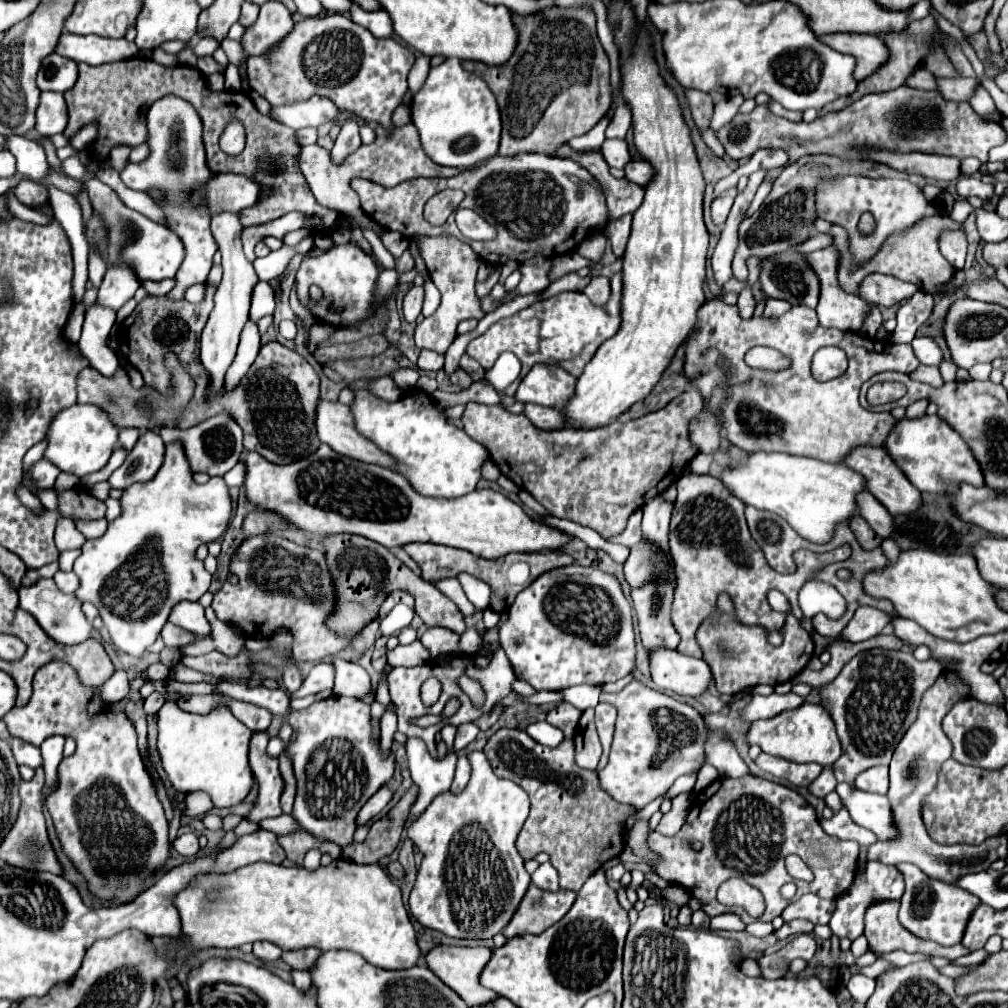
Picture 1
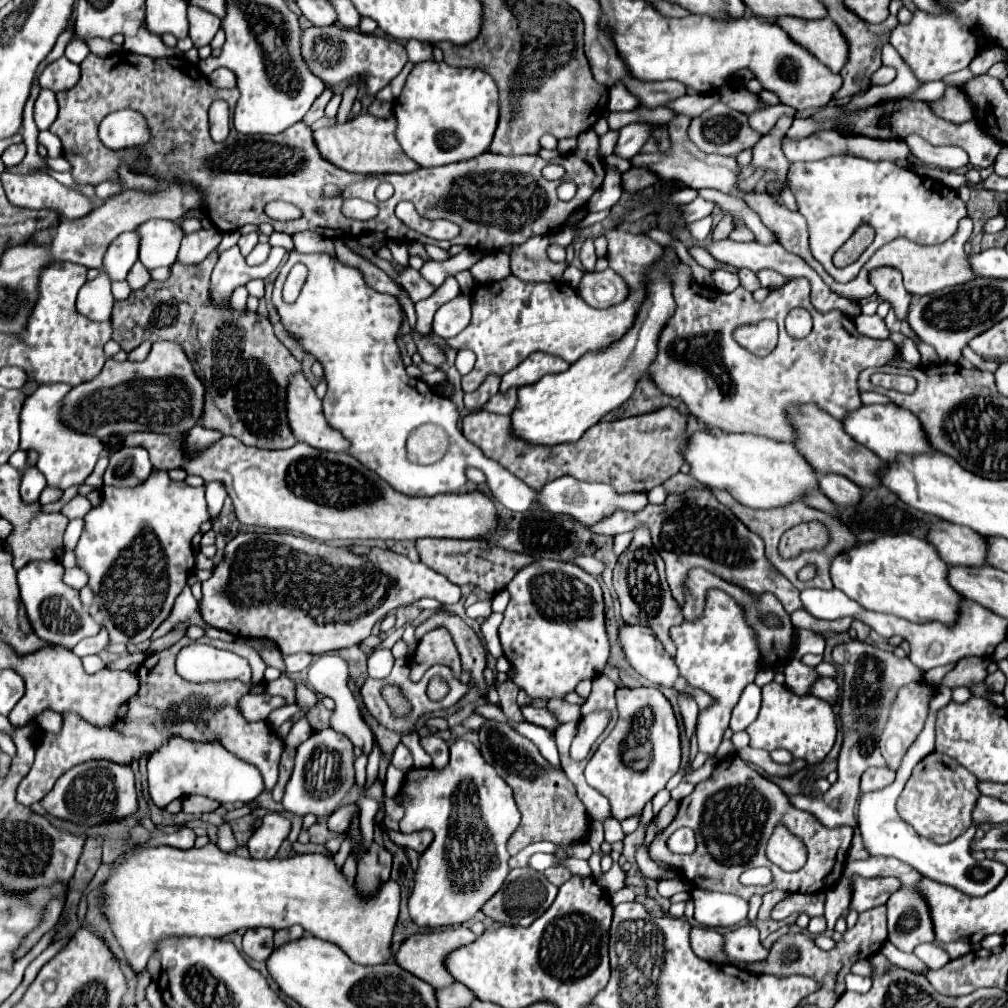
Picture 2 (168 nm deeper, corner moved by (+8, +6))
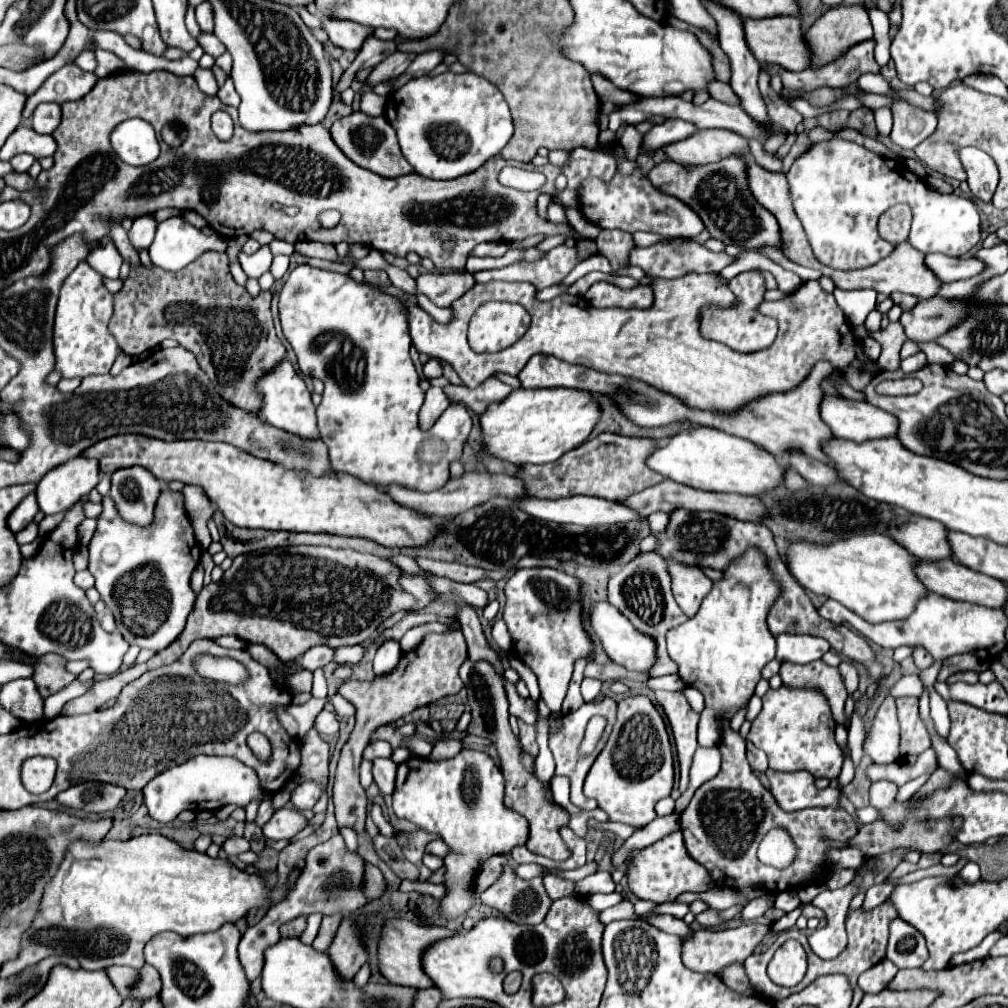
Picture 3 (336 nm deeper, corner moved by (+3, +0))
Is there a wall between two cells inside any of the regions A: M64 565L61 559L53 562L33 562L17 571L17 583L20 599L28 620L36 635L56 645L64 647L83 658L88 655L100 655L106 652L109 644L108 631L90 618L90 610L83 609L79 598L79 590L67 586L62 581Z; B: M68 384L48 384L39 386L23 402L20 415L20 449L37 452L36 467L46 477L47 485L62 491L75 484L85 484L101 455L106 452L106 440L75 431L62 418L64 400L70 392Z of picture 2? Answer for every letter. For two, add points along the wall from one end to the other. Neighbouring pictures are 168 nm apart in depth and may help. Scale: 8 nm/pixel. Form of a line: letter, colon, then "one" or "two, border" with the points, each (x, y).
A: two, border (102, 626), (94, 635), (83, 638), (70, 650)
B: one

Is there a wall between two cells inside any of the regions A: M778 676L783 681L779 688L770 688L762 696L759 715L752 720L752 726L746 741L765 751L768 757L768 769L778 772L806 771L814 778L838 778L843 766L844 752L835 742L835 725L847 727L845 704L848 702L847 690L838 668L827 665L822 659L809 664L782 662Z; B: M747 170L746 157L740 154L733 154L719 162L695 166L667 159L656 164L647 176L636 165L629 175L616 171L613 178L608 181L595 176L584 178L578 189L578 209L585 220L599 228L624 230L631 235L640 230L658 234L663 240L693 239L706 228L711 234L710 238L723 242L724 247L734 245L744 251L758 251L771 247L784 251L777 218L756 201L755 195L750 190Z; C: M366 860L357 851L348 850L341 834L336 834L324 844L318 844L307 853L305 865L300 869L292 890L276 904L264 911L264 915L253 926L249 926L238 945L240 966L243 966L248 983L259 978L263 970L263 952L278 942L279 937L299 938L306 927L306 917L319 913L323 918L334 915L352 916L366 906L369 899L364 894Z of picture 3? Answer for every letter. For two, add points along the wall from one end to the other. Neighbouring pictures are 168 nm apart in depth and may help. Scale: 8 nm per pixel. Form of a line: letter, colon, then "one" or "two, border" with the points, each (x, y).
A: two, border (783, 683), (790, 686), (806, 686), (818, 689), (826, 698), (832, 718), (836, 723)
B: two, border (648, 175), (648, 179), (656, 187), (686, 203), (705, 227)
C: two, border (306, 916), (299, 914), (285, 921), (278, 928), (279, 936)

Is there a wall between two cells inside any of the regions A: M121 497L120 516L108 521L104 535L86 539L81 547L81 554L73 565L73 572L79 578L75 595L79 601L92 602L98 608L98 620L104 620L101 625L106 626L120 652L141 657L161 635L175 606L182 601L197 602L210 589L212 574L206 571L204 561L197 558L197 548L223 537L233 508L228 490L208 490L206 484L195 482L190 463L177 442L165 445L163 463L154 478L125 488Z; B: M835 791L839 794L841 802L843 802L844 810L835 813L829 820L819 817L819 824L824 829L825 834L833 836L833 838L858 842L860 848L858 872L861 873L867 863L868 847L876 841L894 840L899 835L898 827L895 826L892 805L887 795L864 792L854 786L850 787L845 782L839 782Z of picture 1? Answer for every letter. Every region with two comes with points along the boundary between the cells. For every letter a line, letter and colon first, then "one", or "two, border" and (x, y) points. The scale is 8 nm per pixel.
A: one
B: two, border (844, 809), (847, 810), (857, 823), (869, 829), (877, 840)

